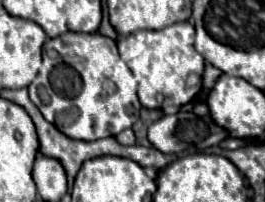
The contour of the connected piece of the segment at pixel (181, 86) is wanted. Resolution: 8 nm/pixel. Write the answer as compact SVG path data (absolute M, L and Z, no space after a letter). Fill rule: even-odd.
M189 21L173 23L159 31L135 31L117 39L121 59L133 71L139 89L139 101L145 109L167 109L189 103L189 75L203 75L205 61L193 47L195 29Z

